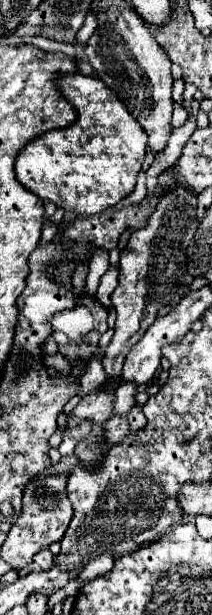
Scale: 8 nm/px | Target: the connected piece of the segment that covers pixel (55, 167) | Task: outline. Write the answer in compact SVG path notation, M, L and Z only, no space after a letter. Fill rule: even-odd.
M58 73L56 89L76 109L78 117L72 125L44 133L42 137L36 137L30 145L26 145L26 149L22 149L16 159L16 179L28 191L32 191L44 201L52 201L56 207L62 207L64 211L74 211L78 215L94 215L116 205L120 199L132 193L146 153L148 137L144 129L138 125L138 121L130 117L122 101L118 101L114 91L106 89L106 83L102 79L86 77L82 73Z

